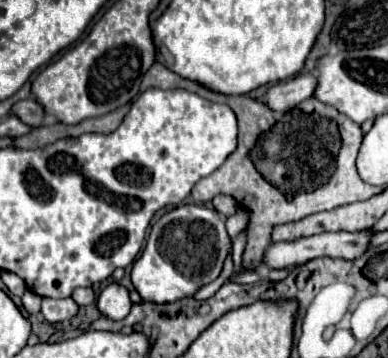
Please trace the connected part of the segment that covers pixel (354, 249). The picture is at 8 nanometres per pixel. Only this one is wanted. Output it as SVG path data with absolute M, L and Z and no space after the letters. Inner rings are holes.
M319 233L311 237L301 237L295 241L279 241L271 243L261 259L269 269L285 269L307 263L317 257L341 257L341 259L357 259L365 253L369 245L371 233Z

